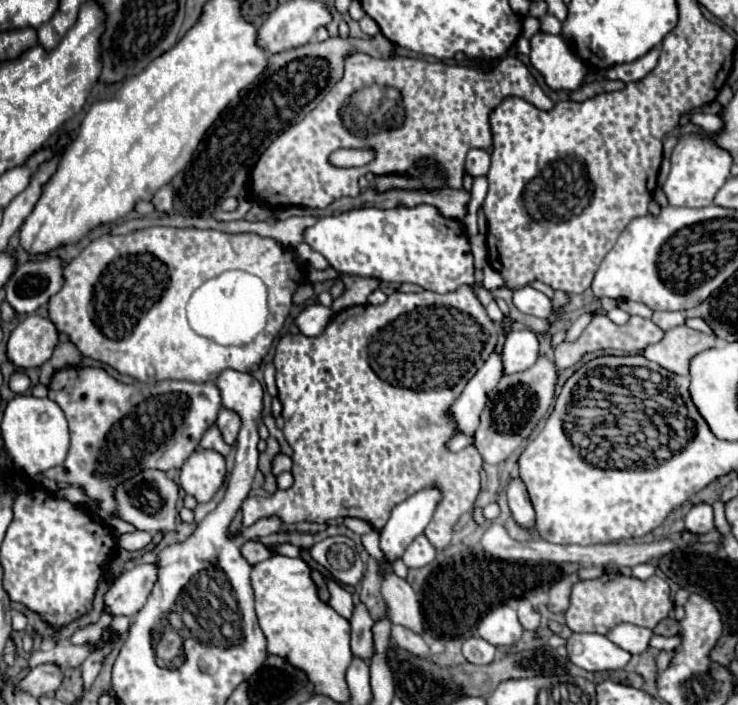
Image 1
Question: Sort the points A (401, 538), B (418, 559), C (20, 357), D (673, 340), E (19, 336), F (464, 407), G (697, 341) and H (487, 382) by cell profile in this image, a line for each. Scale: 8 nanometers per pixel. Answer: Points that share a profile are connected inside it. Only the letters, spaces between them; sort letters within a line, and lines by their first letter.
A
B
C E
D G
F H

